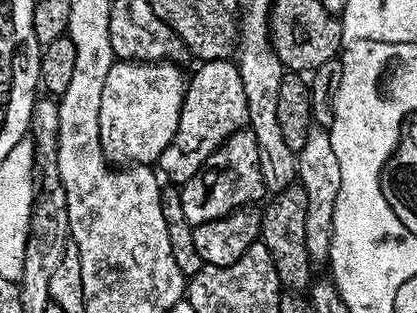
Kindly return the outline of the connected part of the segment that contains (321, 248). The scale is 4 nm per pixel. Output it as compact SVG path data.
M312 127L307 134L307 146L297 153L297 180L307 190L307 254L314 265L321 266L329 259L331 234L335 220L335 198L339 198L339 161L331 146L328 131Z

